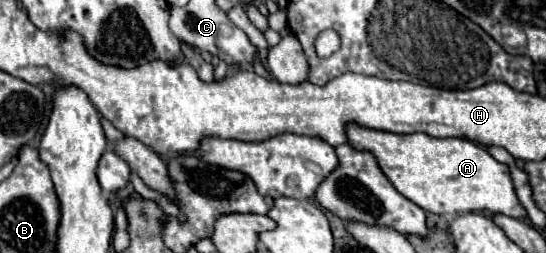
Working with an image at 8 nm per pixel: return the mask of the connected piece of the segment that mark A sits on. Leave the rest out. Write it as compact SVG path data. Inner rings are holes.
M349 125L347 137L355 149L371 151L395 189L429 213L461 215L491 211L521 221L527 217L527 209L519 203L515 193L509 167L495 161L485 147L477 147L477 143L469 139L437 139L427 133L397 135L359 125Z

